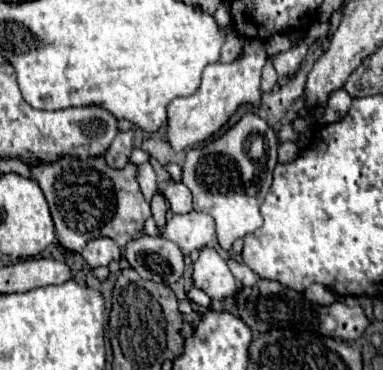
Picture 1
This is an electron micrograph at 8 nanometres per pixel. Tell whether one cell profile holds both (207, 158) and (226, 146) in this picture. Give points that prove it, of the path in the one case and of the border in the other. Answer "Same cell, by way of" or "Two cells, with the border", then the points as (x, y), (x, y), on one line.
Same cell, by way of (214, 150)

